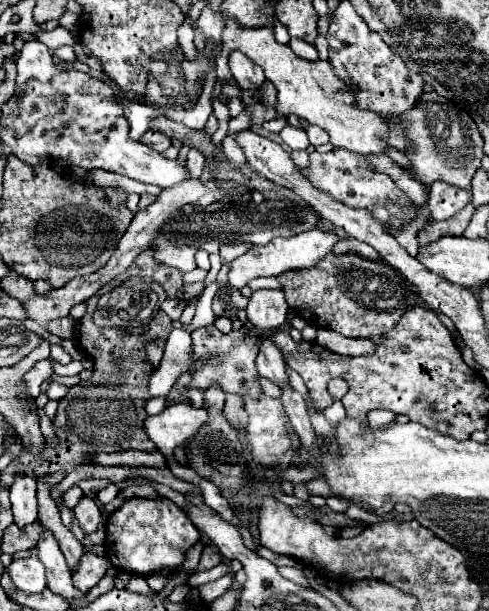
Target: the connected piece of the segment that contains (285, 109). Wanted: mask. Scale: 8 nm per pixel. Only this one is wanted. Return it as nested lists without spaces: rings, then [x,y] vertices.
[[[224,19],[226,29],[222,33],[222,51],[216,59],[218,65],[218,79],[225,80],[228,84],[238,84],[234,81],[228,67],[228,55],[232,51],[242,51],[246,53],[256,65],[260,65],[266,73],[266,79],[274,83],[280,95],[280,105],[276,103],[276,111],[282,113],[284,117],[294,113],[302,119],[306,119],[312,125],[322,127],[330,135],[330,143],[334,147],[342,147],[352,153],[368,155],[368,153],[384,153],[388,143],[384,143],[384,131],[388,131],[388,123],[380,119],[380,115],[374,115],[370,111],[358,111],[354,109],[352,101],[354,95],[350,95],[344,87],[342,81],[336,79],[334,69],[330,67],[328,61],[306,61],[300,59],[298,55],[292,53],[288,45],[280,45],[274,39],[274,25],[264,25],[264,27],[238,27],[234,19]]]

